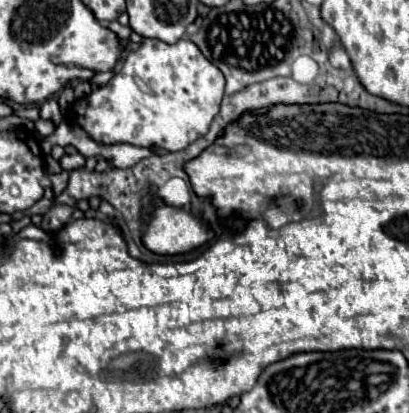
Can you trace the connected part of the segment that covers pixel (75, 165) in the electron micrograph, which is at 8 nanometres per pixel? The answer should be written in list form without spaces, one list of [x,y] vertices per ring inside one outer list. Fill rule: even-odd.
[[[75,153],[75,155],[63,155],[63,157],[59,159],[59,165],[61,165],[61,169],[65,169],[65,171],[79,169],[79,167],[85,165],[85,157],[83,157],[81,153]]]

